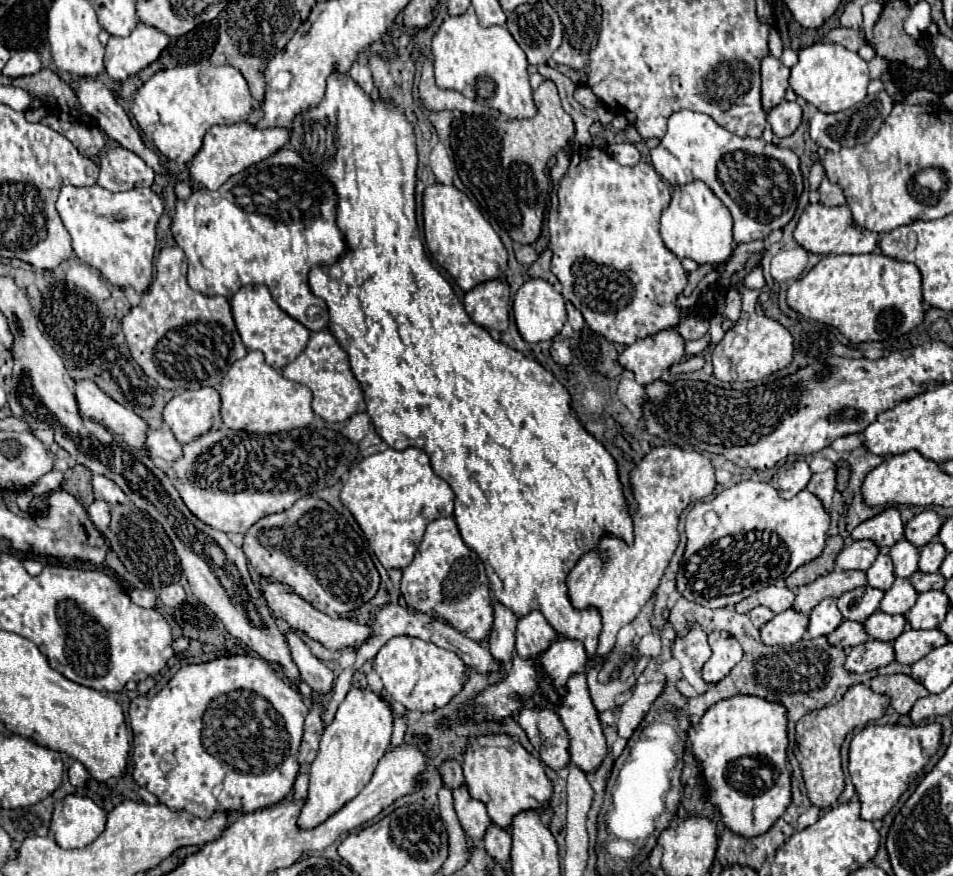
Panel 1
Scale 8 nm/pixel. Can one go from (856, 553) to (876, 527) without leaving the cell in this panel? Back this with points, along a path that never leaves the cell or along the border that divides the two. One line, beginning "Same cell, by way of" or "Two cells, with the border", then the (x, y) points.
Two cells, with the border (854, 540), (859, 541), (862, 539), (871, 539), (872, 541), (874, 541), (874, 543), (876, 543), (876, 545), (878, 545), (878, 547), (882, 551)

